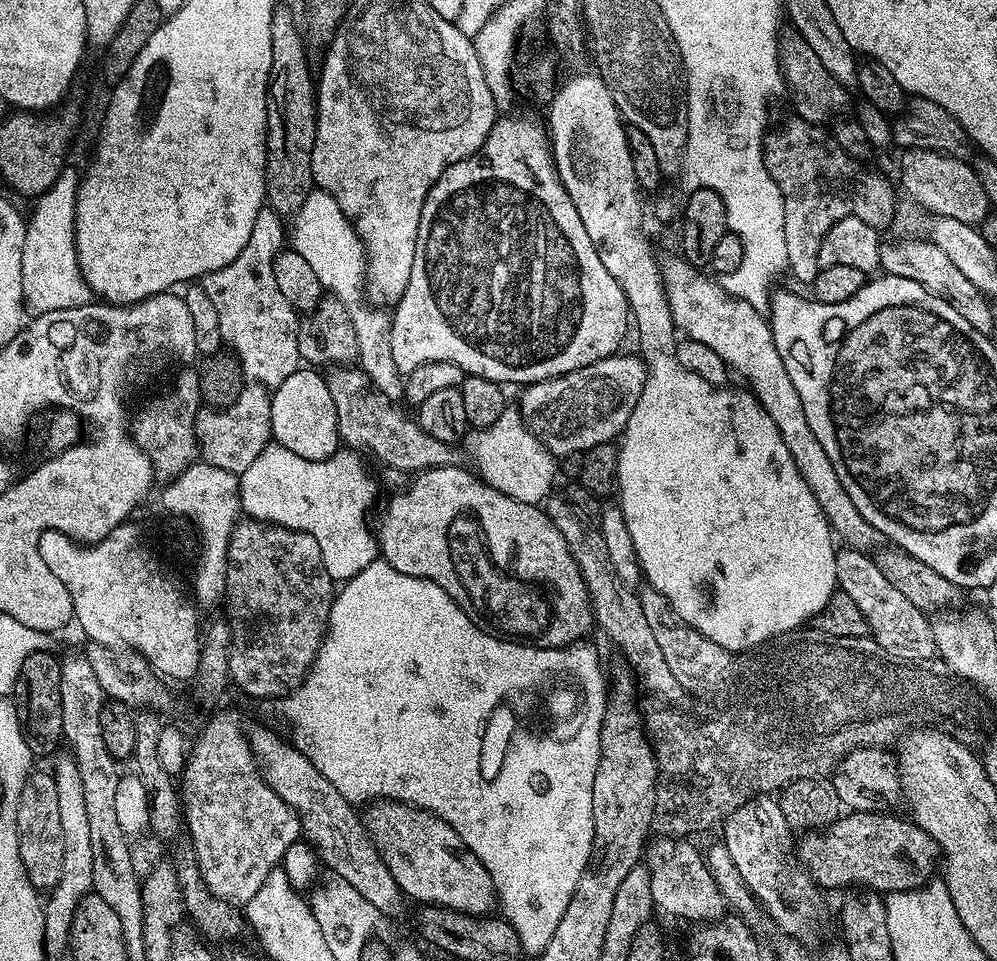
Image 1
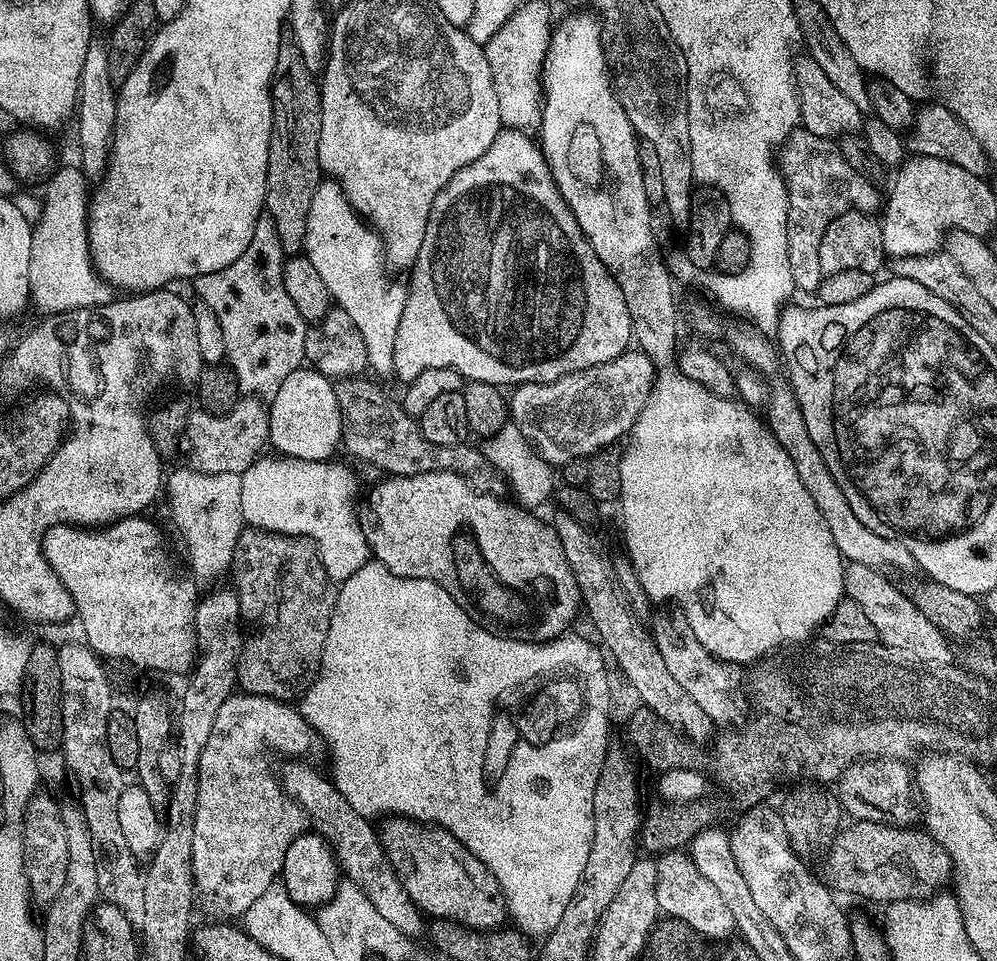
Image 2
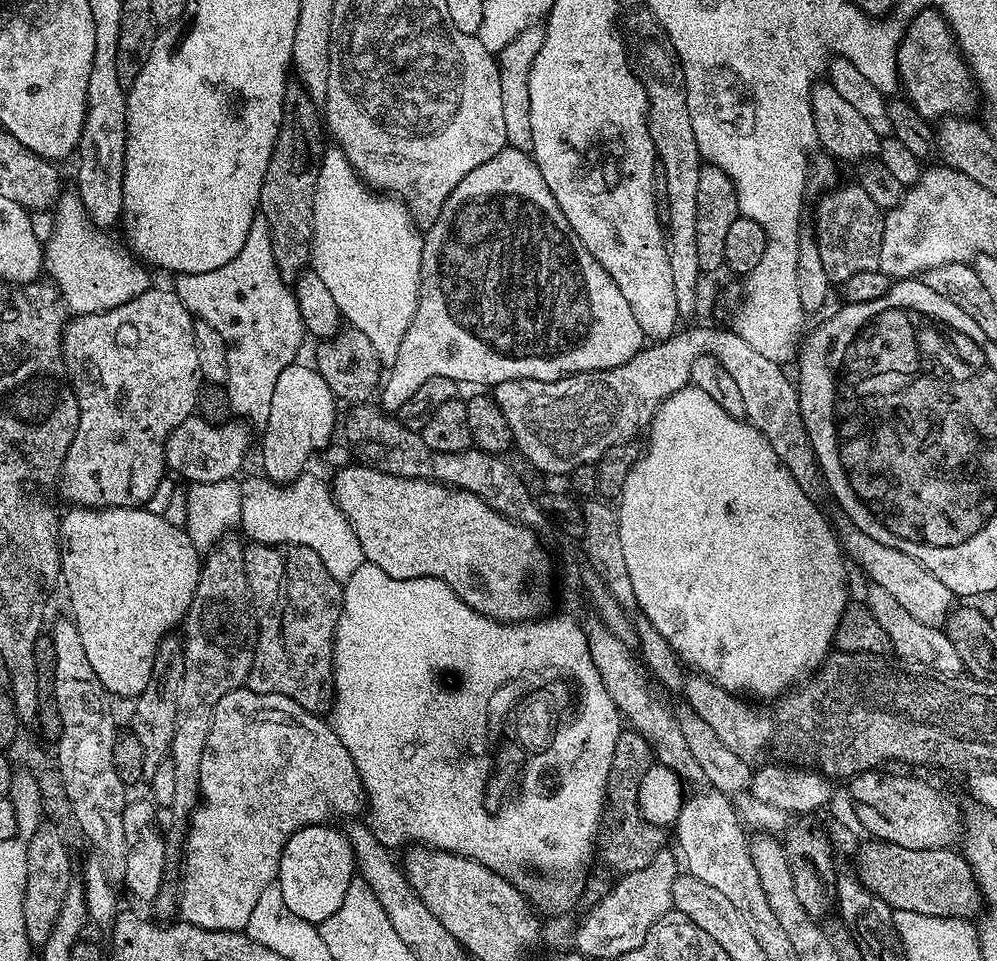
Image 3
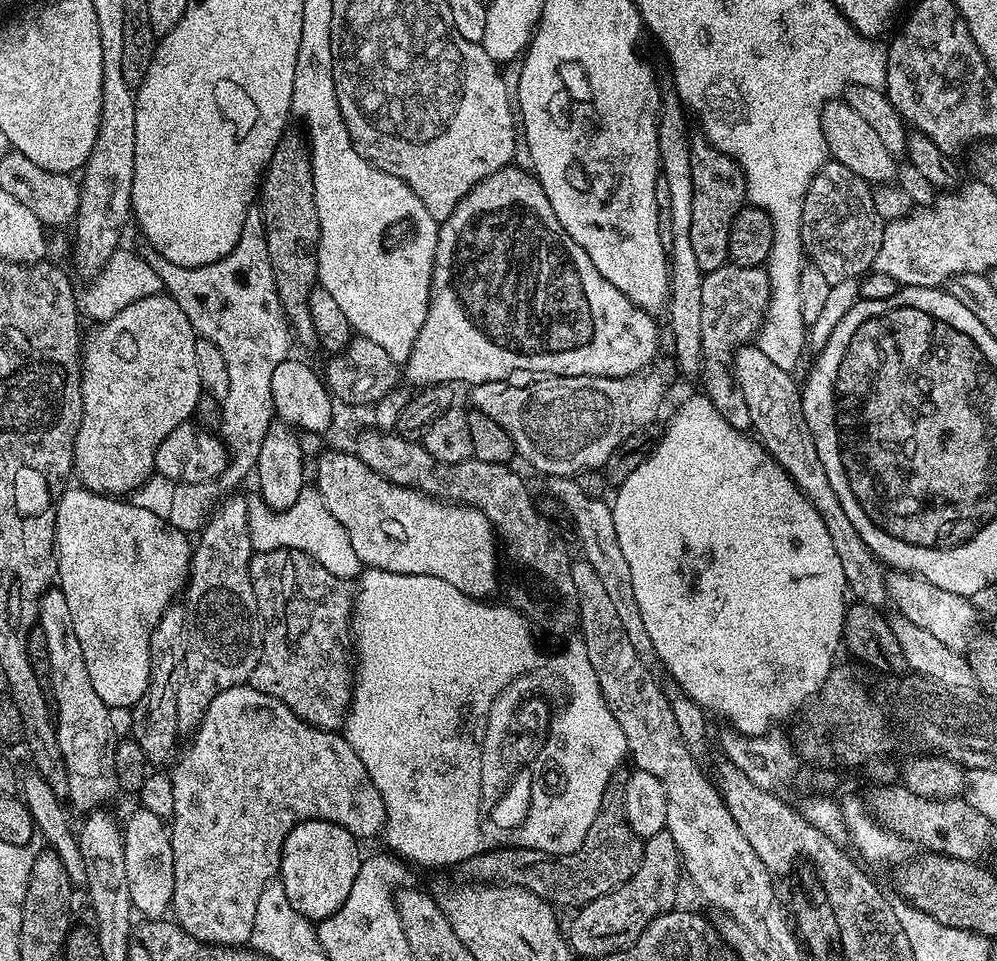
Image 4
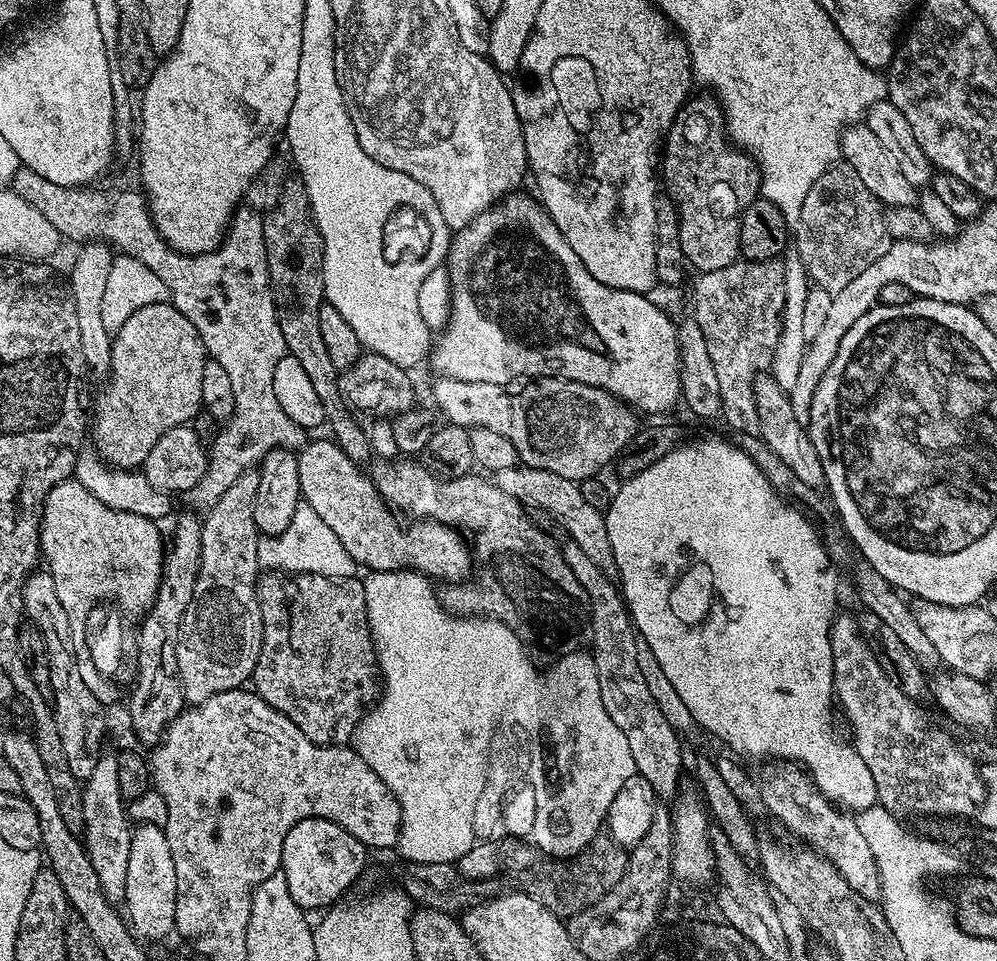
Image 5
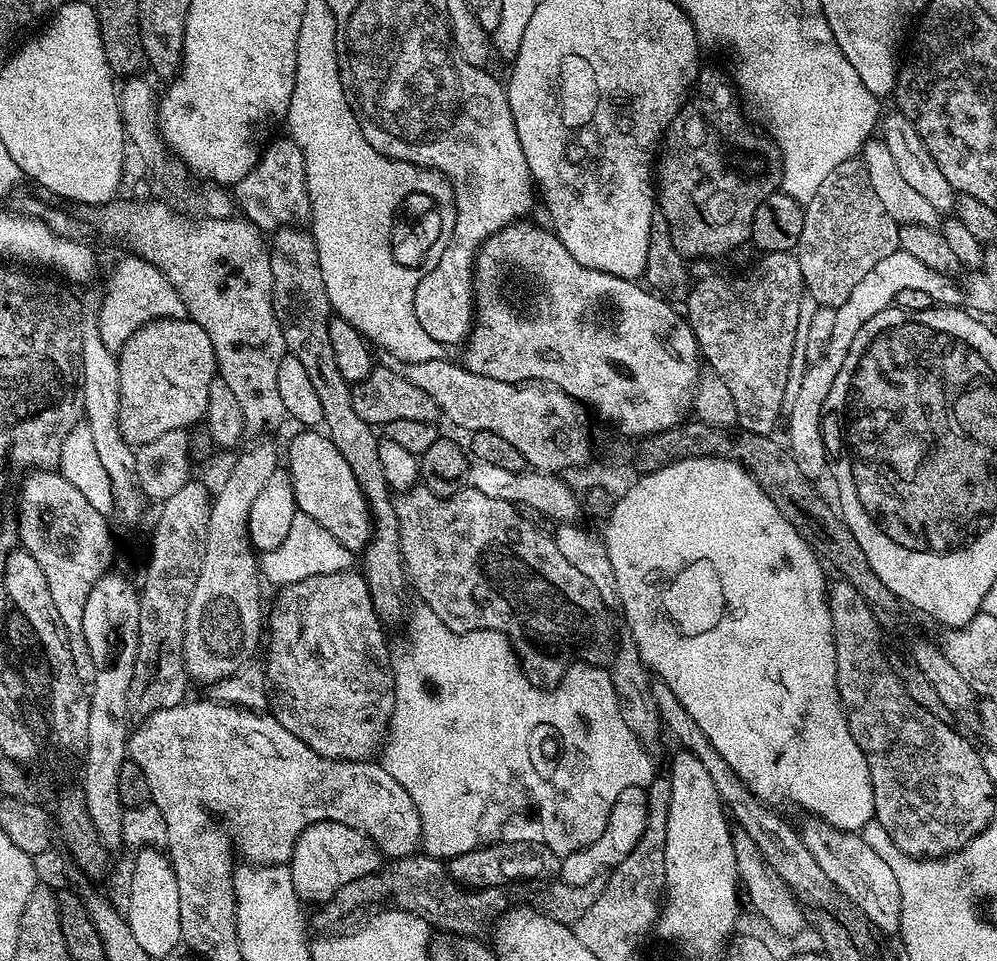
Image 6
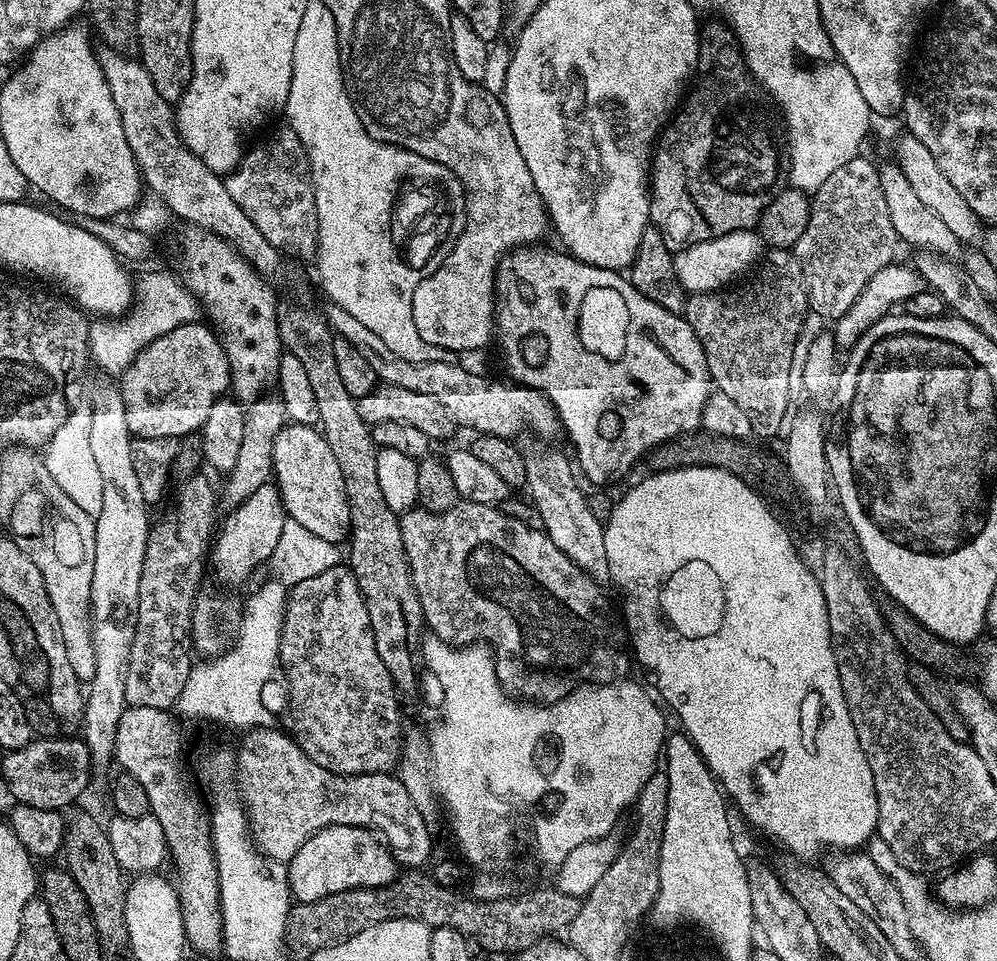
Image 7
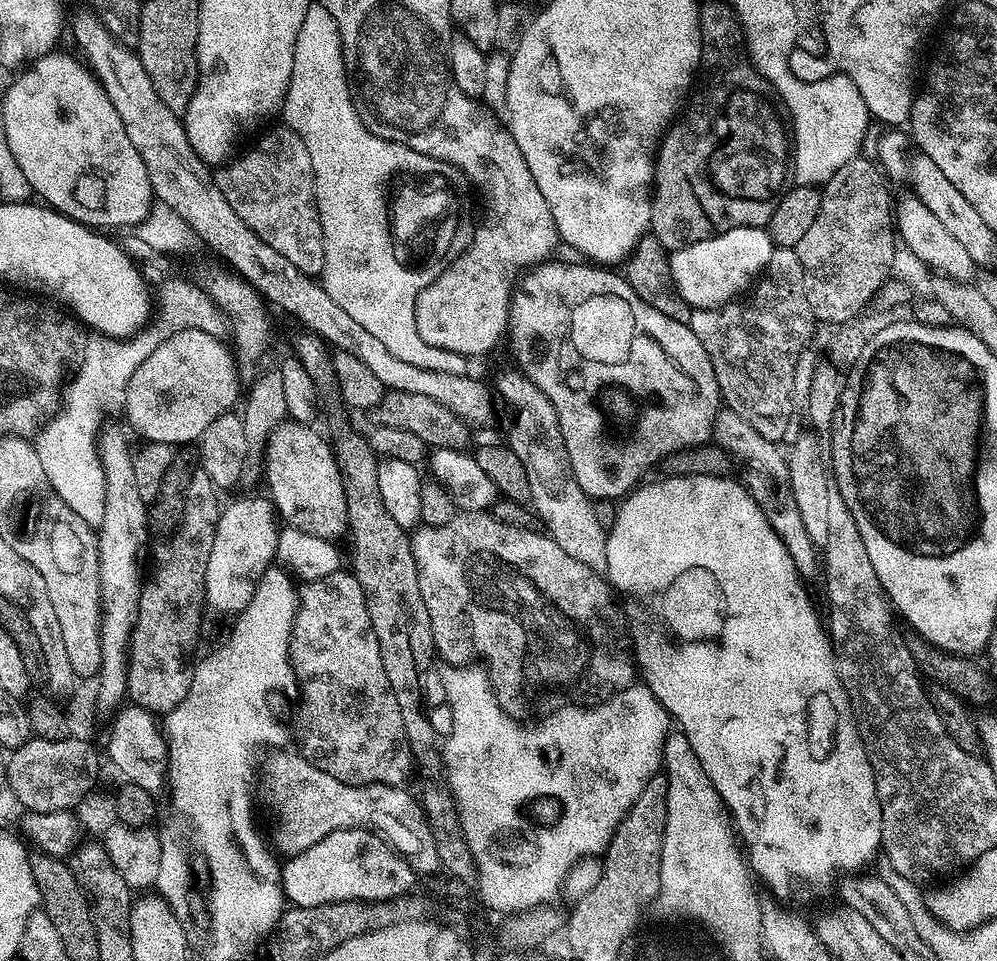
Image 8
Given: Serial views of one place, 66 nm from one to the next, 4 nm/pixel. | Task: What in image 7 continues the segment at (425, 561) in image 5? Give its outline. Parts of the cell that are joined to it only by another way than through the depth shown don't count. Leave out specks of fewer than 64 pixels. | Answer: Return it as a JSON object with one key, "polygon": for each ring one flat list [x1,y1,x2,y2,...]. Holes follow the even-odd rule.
{"polygon":[[285,423,284,429,274,438,272,476,284,503,287,519,299,522,300,526,326,542,340,546,349,539,352,523,342,470,338,470,338,462,319,427]]}

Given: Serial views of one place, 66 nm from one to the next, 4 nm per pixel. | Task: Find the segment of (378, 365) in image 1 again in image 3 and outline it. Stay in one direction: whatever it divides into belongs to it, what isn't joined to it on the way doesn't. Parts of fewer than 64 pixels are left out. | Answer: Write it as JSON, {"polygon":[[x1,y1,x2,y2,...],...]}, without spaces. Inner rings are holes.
{"polygon":[[335,146,329,147,324,155,320,157,320,173,316,183,316,193,314,194,314,234,312,235,312,259,310,261,311,271,322,278,322,283,329,288,330,295,334,302,338,302,338,310,341,317,351,327,362,330,366,338,370,338,374,350,378,350,378,358,381,365,390,366,395,360,398,360,398,350,402,347,402,338,406,338,406,330,412,324,412,319,418,306,420,297,420,271,422,270,422,250,424,249,424,238,421,229,415,220,412,219,412,213,408,210,408,205,403,200,391,195,381,194,373,190,361,180,359,174,352,169,352,163,346,158,342,149]]}

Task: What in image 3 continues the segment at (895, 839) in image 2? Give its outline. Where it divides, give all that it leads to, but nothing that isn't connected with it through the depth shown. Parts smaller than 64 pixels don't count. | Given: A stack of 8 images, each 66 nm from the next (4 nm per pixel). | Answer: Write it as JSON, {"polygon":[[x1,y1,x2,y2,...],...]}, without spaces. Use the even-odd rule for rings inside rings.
{"polygon":[[878,839,868,843,872,844,859,845,860,881,895,911,957,918,972,918,981,911,980,887,972,867,959,851,952,848,912,850]]}

